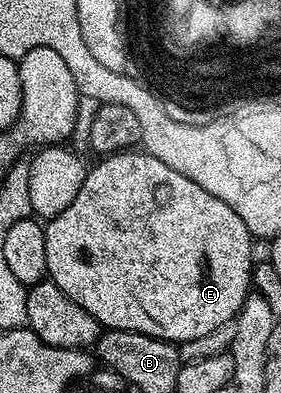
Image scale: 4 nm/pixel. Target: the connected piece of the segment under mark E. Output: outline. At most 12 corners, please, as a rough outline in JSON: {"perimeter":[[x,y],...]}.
{"perimeter":[[145,152],[87,169],[46,273],[108,330],[234,321],[244,220]]}

